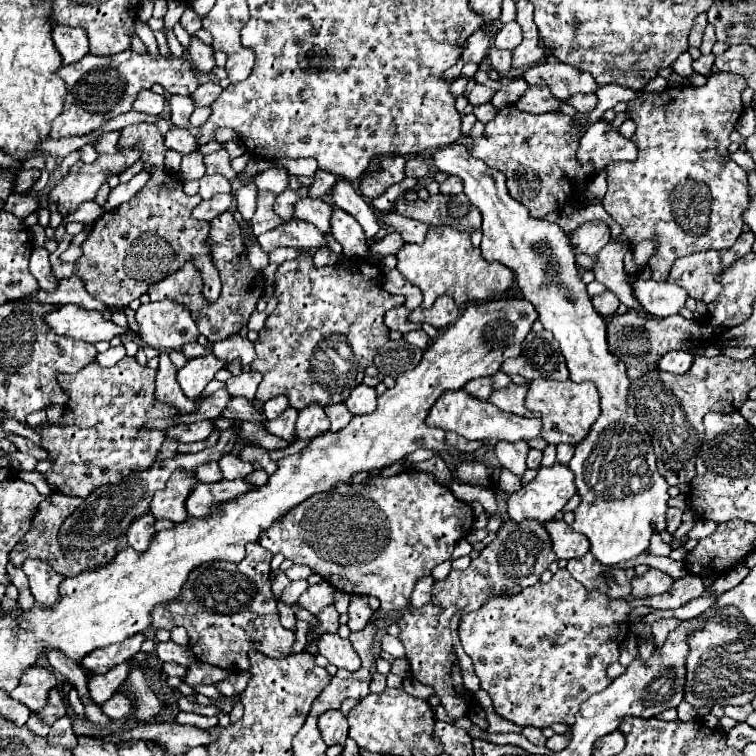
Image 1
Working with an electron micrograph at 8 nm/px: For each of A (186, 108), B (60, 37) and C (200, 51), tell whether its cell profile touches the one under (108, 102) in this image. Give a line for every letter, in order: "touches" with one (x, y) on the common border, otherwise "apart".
A: touches (180, 95)
B: touches (77, 61)
C: touches (192, 63)

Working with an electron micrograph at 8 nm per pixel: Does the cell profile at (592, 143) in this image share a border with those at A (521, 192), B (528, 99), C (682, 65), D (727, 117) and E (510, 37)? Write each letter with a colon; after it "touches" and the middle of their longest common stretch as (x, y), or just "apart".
A: touches (578, 159)
B: apart
C: apart
D: touches (625, 160)
E: apart

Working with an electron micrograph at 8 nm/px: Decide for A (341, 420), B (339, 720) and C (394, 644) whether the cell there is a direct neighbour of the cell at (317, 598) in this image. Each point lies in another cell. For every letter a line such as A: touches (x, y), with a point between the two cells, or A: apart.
A: apart
B: apart
C: apart

